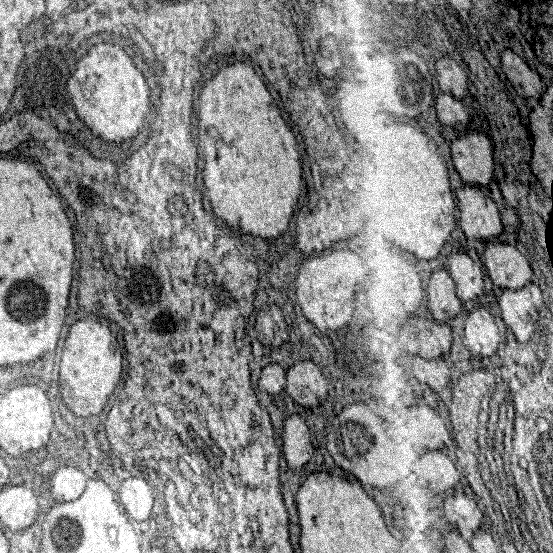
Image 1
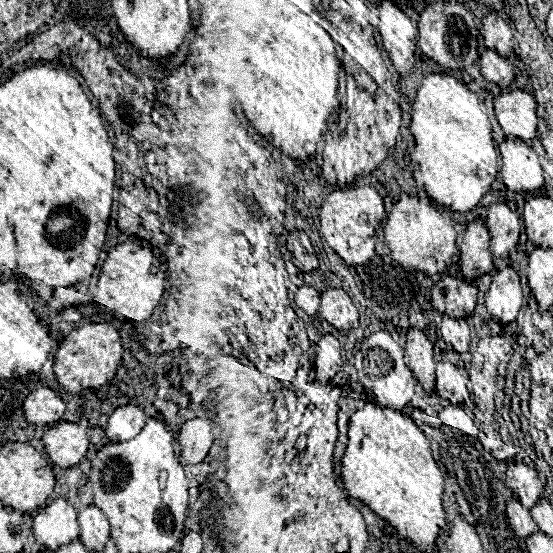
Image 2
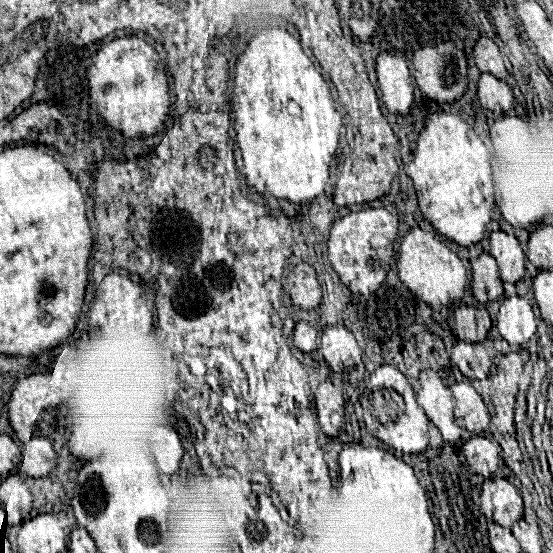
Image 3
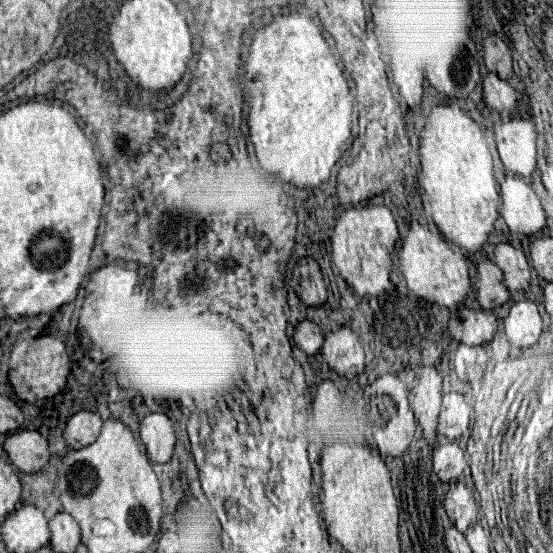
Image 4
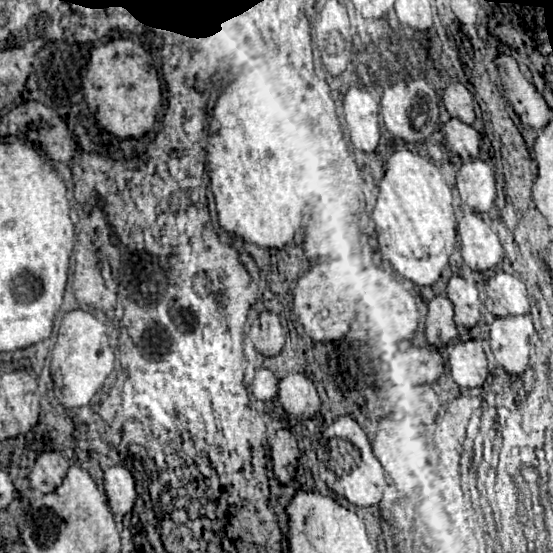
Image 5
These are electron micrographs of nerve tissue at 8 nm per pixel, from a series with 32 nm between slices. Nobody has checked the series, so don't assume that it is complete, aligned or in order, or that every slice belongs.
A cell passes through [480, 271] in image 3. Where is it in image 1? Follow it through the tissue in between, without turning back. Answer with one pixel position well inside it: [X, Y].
[443, 304]

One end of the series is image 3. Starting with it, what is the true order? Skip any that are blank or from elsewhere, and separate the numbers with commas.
3, 5, 4, 2, 1

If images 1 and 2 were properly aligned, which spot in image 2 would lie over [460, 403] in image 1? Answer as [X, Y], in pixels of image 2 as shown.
[477, 365]

